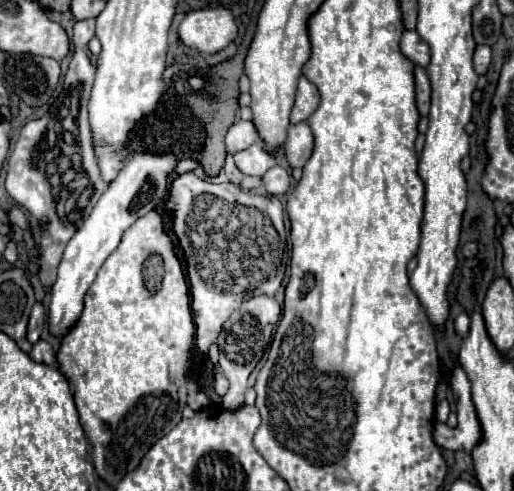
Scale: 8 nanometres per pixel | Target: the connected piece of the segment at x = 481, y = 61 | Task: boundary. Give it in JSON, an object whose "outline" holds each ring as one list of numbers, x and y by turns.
{"outline":[[480,44,476,46,476,52,474,52,474,70,478,74,484,74,488,66,490,66,490,46]]}

